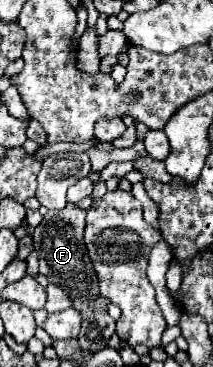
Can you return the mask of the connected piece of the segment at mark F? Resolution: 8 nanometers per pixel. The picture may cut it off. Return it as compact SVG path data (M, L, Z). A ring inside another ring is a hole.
M68 203L60 211L48 211L42 223L34 229L34 249L40 255L40 273L48 279L48 283L64 287L64 291L72 297L74 309L82 313L82 329L78 335L80 347L84 351L102 351L108 347L108 339L114 335L116 321L108 315L108 301L98 297L96 289L96 273L86 255L84 245L84 219L86 211Z

